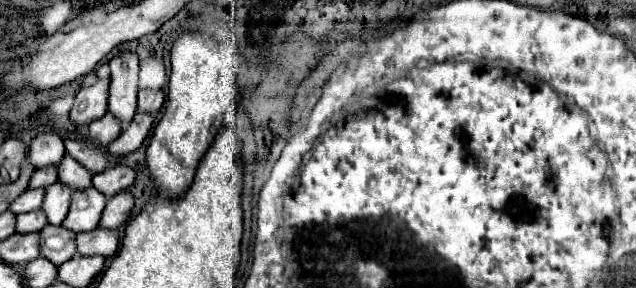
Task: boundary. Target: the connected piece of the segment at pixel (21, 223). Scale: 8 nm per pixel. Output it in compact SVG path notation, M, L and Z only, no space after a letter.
M42 211L20 213L20 217L16 215L16 233L38 233L46 225L46 215Z

